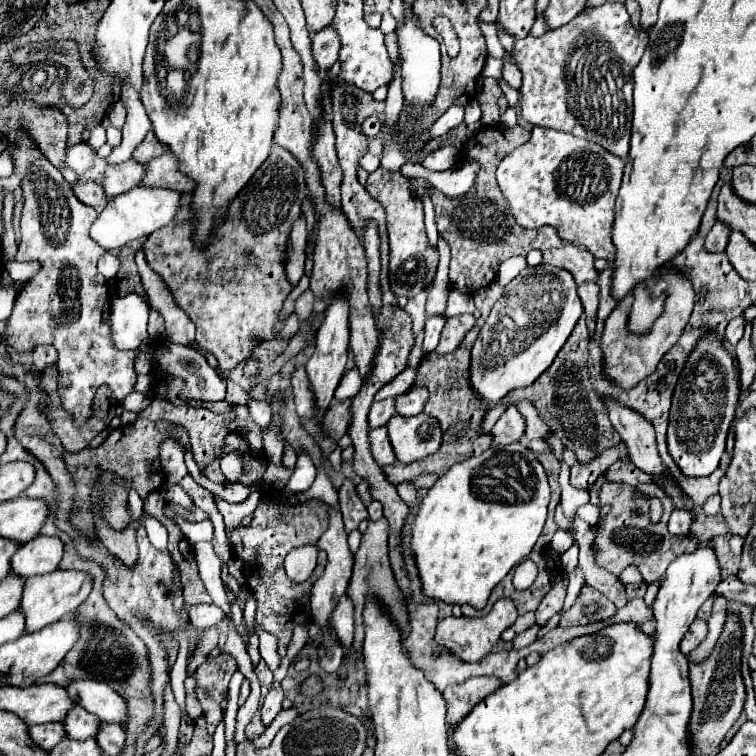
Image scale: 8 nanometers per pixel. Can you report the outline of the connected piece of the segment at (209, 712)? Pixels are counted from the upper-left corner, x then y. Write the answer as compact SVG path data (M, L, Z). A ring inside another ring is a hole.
M195 686L195 694L197 694L197 700L201 702L201 708L203 708L203 714L207 718L207 730L209 734L215 732L215 726L221 722L223 718L223 712L221 712L221 706L205 692L205 688L201 686Z

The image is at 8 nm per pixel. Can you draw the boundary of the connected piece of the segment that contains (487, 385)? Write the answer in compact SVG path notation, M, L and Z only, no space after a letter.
M539 264L525 268L505 286L489 318L479 330L483 352L471 350L469 386L483 402L499 402L517 388L531 386L555 360L583 314L577 284L567 270Z

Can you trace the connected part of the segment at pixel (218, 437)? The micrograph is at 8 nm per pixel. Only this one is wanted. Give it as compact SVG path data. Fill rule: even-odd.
M159 396L153 398L153 402L143 410L139 412L139 418L147 418L151 422L159 422L159 420L165 420L165 422L175 422L175 424L181 424L187 434L189 434L189 440L191 440L191 452L193 452L193 458L197 462L199 468L205 468L211 460L215 460L219 454L221 454L221 448L223 448L223 438L227 436L227 422L233 418L235 414L233 412L227 412L223 416L219 414L213 414L211 410L205 410L205 408L193 408L193 406L173 406L171 402L167 400L159 400Z

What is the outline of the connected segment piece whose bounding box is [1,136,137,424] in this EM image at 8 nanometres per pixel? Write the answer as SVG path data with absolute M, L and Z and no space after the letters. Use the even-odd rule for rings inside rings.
M21 136L17 144L9 144L9 148L15 152L15 174L23 176L23 196L25 206L21 214L21 244L17 252L19 262L39 262L41 268L37 276L29 278L21 290L17 292L13 312L7 320L7 326L1 334L1 340L11 348L11 352L23 354L33 352L41 344L51 344L59 352L59 366L57 366L57 382L59 382L59 398L67 412L83 424L87 416L91 416L91 400L101 384L107 384L117 400L123 400L129 392L133 392L135 384L135 370L133 370L133 358L137 352L119 352L117 348L111 348L111 336L107 328L107 320L103 316L109 310L109 286L107 280L97 272L97 260L103 252L99 244L95 244L87 232L97 216L95 208L85 206L75 198L71 192L71 186L65 182L61 172L35 148L35 144Z

